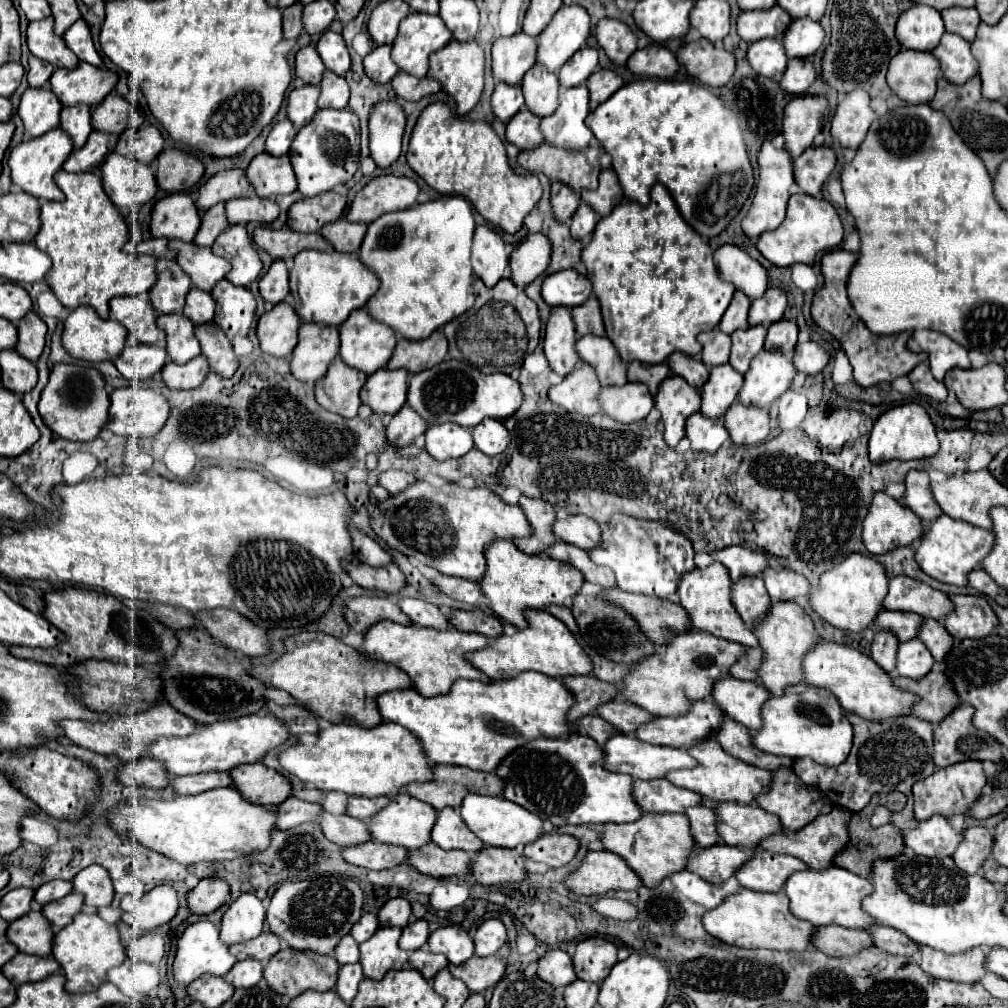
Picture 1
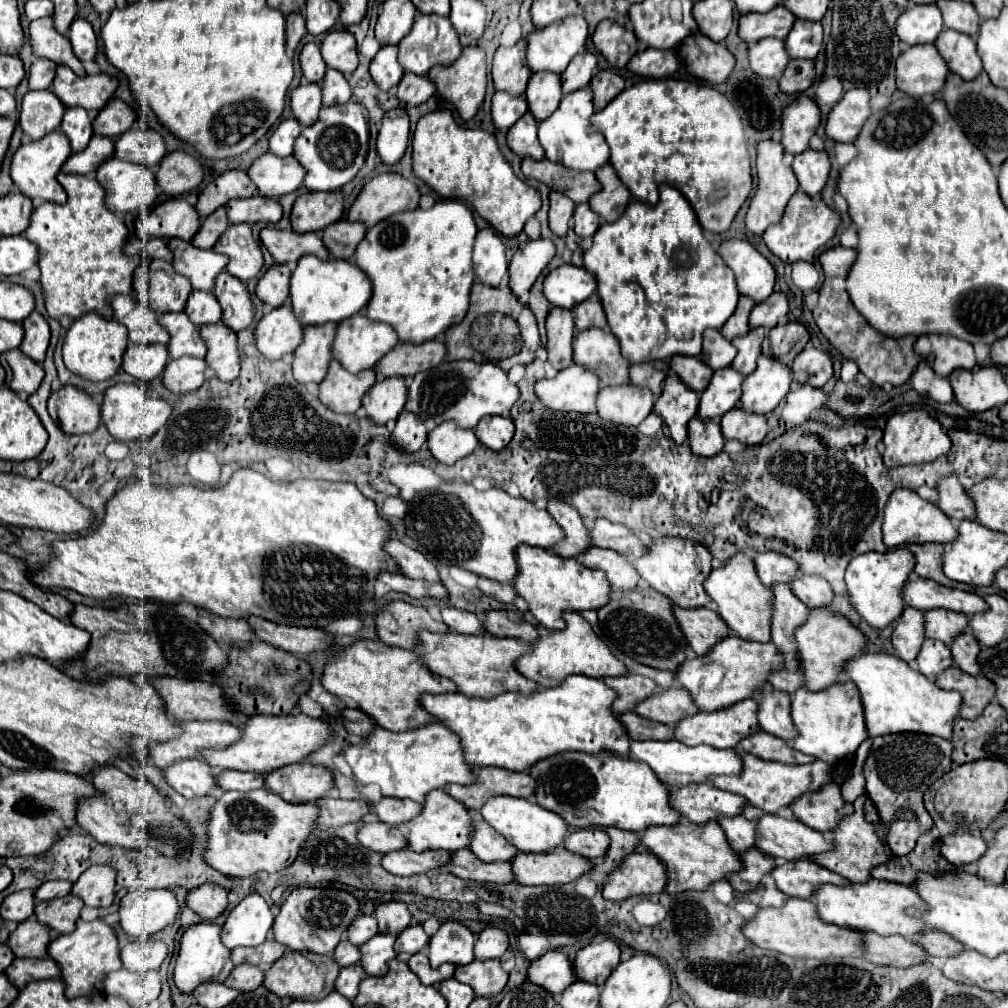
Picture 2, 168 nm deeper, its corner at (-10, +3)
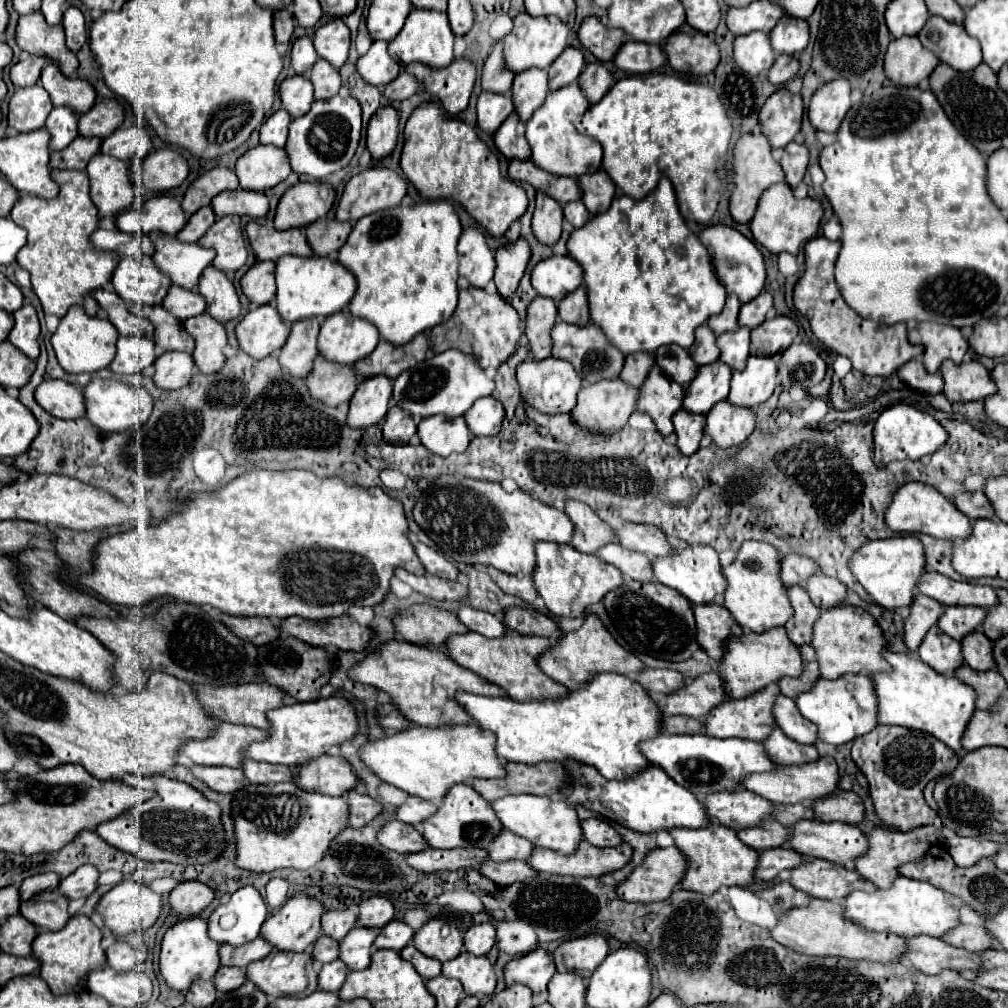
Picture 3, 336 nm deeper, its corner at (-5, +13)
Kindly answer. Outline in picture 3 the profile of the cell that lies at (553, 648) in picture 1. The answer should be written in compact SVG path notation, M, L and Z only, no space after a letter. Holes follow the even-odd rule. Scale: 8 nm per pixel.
M587 614L579 630L563 634L553 644L553 648L539 658L539 666L547 676L551 676L553 680L557 680L567 688L581 688L581 684L585 684L585 680L589 680L589 676L595 676L597 672L617 672L625 676L637 676L641 670L645 670L645 664L637 656L633 656L631 652L621 648L617 640L613 640L611 632L603 626L597 614Z

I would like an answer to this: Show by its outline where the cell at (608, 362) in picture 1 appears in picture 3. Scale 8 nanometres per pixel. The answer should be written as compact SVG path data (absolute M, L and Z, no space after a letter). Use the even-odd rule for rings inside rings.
M559 322L553 326L551 332L551 340L553 340L553 358L561 358L573 364L573 368L577 370L577 374L581 376L581 380L585 384L595 384L599 380L611 380L611 378L619 378L619 372L623 368L625 356L609 344L609 340L605 338L603 330L595 324L585 324L585 326L573 326L573 324L565 324Z

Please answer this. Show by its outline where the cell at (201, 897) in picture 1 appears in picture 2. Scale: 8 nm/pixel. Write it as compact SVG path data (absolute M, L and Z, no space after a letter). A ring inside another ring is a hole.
M202 884L188 894L186 906L198 912L202 920L214 920L228 906L228 890L220 884Z

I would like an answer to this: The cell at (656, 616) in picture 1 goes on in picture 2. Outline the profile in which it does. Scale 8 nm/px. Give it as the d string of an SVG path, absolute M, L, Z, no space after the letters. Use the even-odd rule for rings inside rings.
M672 604L672 612L688 646L698 654L706 654L716 642L730 634L728 626L710 608L678 608Z

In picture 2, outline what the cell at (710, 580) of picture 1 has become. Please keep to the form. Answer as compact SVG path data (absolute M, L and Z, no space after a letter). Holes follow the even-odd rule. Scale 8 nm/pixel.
M736 554L724 566L710 572L710 576L704 582L704 590L710 596L710 600L718 608L718 616L726 622L730 632L744 640L756 640L756 642L770 642L770 596L772 592L760 584L754 562L748 554Z

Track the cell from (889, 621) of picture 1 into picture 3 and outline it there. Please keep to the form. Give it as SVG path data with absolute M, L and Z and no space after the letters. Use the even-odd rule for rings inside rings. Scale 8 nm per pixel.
M945 606L945 614L939 618L937 626L951 638L963 640L983 624L985 614L987 610L977 606Z

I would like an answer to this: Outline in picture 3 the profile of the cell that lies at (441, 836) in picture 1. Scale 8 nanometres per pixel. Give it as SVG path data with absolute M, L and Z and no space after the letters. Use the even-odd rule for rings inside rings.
M505 830L501 832L489 850L489 858L497 860L497 862L505 862L505 860L527 860L533 854L533 844L529 844L529 840Z

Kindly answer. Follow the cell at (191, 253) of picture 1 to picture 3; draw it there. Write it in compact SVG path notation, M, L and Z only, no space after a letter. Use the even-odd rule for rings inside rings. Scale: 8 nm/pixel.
M153 234L155 254L153 262L161 272L169 276L171 284L185 290L195 290L201 272L213 262L215 252L201 248L199 244L179 242L175 236Z

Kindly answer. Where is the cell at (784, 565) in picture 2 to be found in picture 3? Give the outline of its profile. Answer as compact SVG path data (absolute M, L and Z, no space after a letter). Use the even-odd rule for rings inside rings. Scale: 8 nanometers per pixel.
M789 554L789 556L783 556L783 560L781 560L781 580L787 588L791 588L793 584L805 586L809 576L813 576L817 572L819 572L817 562L809 560L807 556Z

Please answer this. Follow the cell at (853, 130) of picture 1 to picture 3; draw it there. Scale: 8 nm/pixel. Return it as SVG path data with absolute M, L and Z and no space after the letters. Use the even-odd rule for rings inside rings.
M845 78L831 80L823 84L819 90L815 90L807 112L811 126L823 132L837 132L841 120L851 108L849 94L851 94L851 86Z

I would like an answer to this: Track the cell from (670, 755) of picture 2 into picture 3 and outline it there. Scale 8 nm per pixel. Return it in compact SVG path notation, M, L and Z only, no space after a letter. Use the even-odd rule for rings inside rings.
M659 734L653 740L647 740L641 744L643 754L651 764L661 766L677 784L685 786L689 792L693 792L699 800L703 800L707 794L713 792L735 792L741 786L741 780L747 774L753 772L771 772L777 766L773 766L773 760L765 756L765 748L761 748L761 742L741 740L741 738L725 738L717 740L713 736L703 734Z

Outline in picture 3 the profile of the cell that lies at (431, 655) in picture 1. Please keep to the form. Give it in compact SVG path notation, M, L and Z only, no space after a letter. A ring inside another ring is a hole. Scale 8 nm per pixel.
M467 632L467 634L451 636L445 644L445 650L457 664L501 686L513 700L549 700L549 696L557 700L557 696L563 696L565 692L569 692L563 684L555 684L555 680L549 680L541 672L541 668L537 668L537 660L541 652L549 648L551 648L551 640L547 638L521 636L513 632L509 632L509 636L503 636L503 638L485 638L481 634Z

